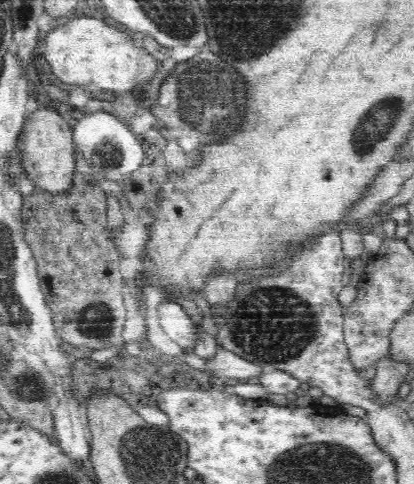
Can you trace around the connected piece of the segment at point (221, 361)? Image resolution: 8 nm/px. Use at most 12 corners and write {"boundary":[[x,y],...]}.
{"boundary":[[225,349],[204,359],[206,371],[222,379],[260,377],[258,366]]}

